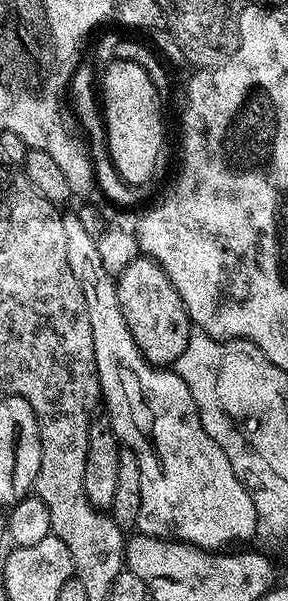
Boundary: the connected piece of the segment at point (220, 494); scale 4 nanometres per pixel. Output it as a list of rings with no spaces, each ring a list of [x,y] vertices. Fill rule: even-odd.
[[[71,210],[63,215],[64,239],[68,242],[68,266],[72,266],[72,274],[76,274],[76,282],[80,282],[80,290],[84,290],[84,306],[88,306],[88,322],[92,322],[92,346],[96,350],[96,370],[98,371],[98,385],[102,387],[101,399],[104,401],[105,415],[110,417],[110,425],[118,435],[119,441],[125,447],[136,454],[136,462],[140,462],[140,514],[138,515],[137,531],[144,536],[155,536],[160,540],[175,540],[179,544],[191,544],[196,548],[205,550],[226,550],[231,546],[238,546],[241,540],[250,540],[254,531],[260,528],[258,511],[250,497],[250,491],[242,485],[242,480],[234,471],[220,446],[208,438],[208,430],[204,430],[204,422],[200,422],[200,414],[196,402],[192,398],[192,390],[184,386],[184,378],[180,378],[177,372],[166,366],[155,366],[148,363],[142,357],[141,350],[136,346],[132,338],[132,330],[128,330],[128,322],[124,322],[124,310],[120,310],[120,298],[118,297],[118,286],[115,277],[104,270],[104,261],[100,259],[98,241],[92,234],[87,234],[84,226],[80,223],[77,211]]]

